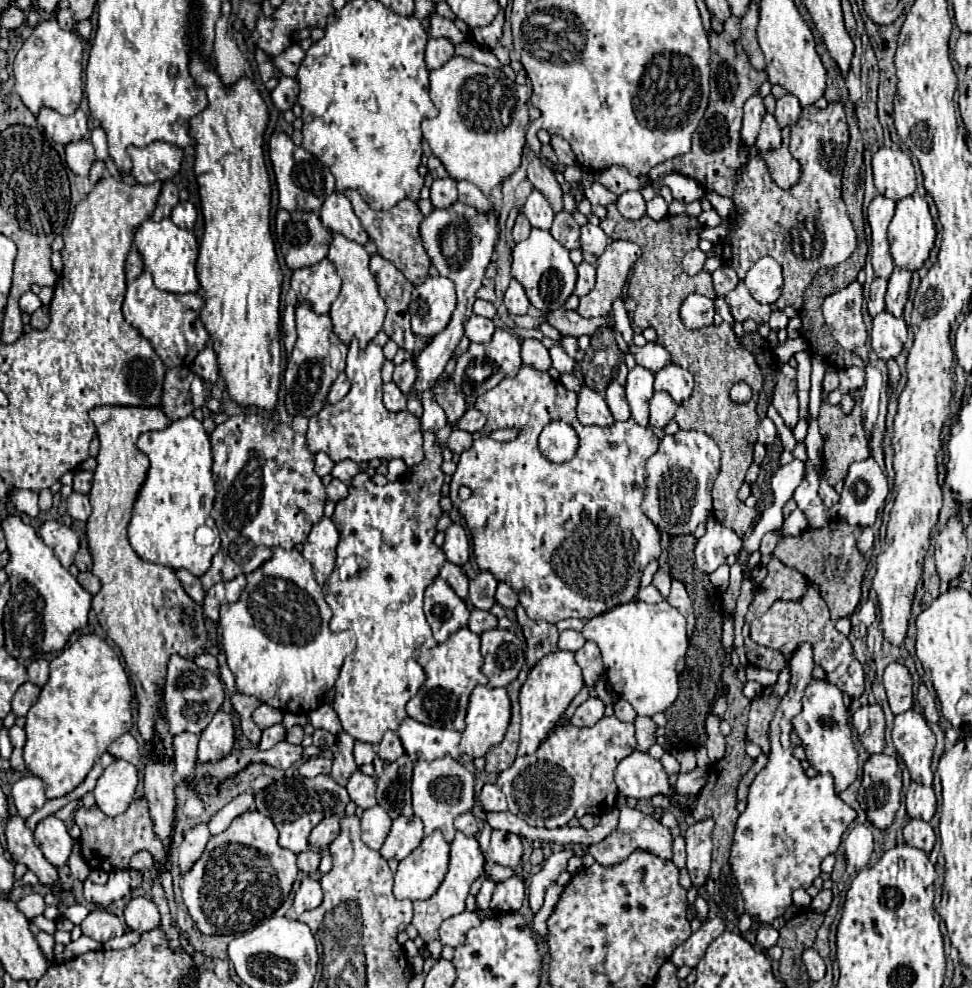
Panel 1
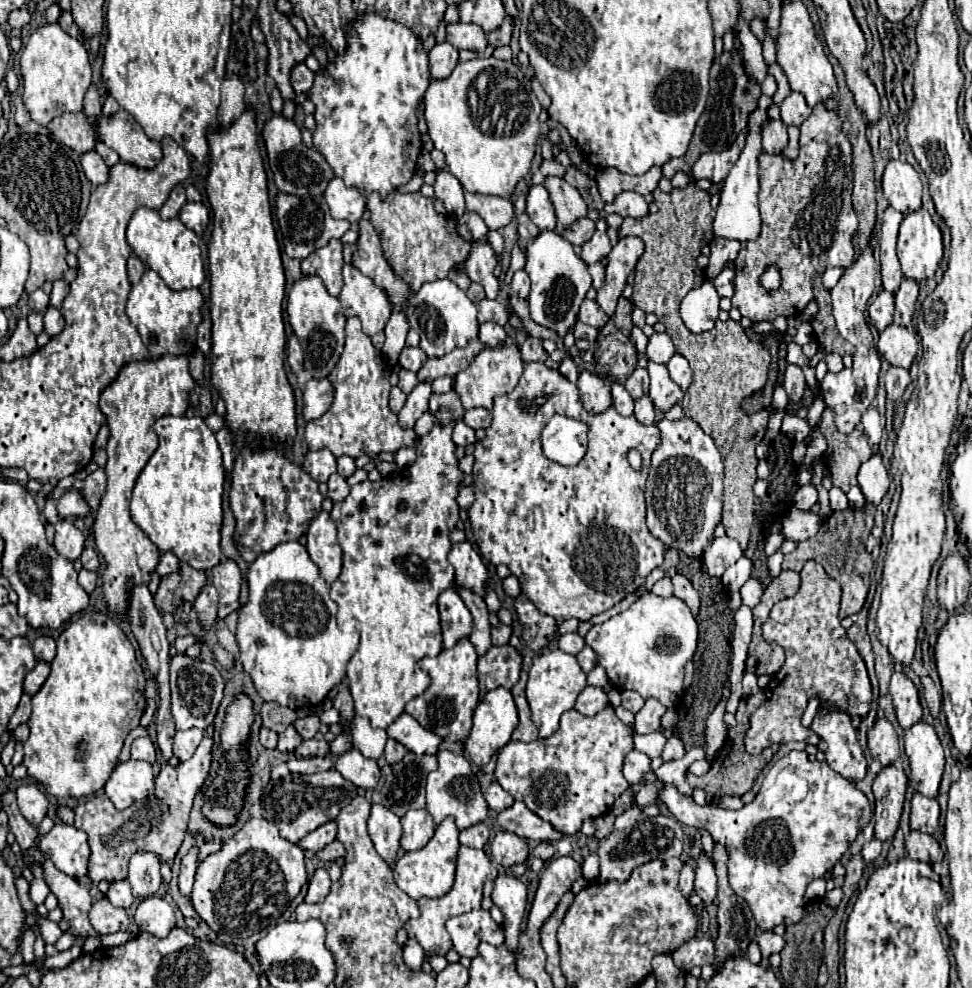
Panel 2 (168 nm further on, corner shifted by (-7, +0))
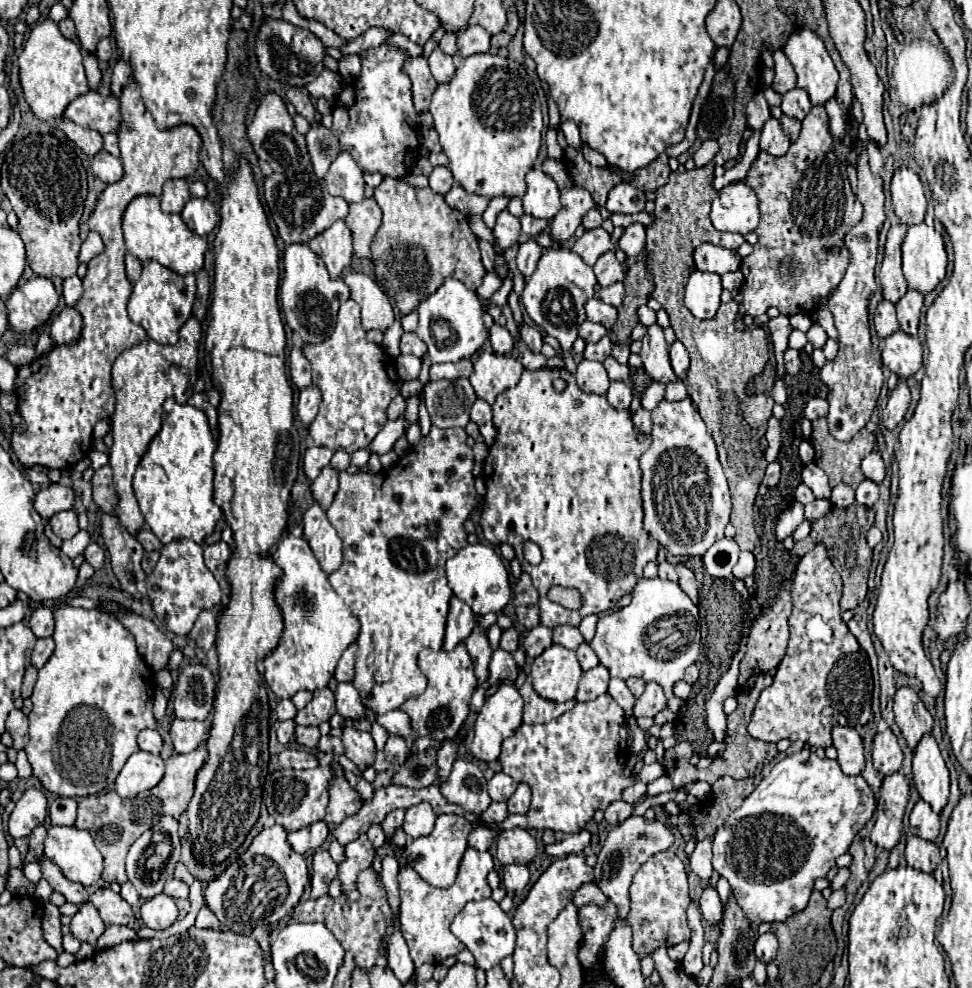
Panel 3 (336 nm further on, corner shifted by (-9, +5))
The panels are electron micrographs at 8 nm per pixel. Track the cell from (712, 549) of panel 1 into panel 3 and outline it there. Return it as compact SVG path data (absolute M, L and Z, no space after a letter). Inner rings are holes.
M720 539L716 541L706 553L704 553L704 569L708 575L712 577L720 577L720 579L728 579L732 577L732 567L738 561L738 543L736 539Z

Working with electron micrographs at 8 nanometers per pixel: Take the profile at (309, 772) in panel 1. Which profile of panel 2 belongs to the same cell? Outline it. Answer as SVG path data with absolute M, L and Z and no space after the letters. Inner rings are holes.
M290 758L288 762L290 772L298 772L298 774L314 774L314 772L322 772L322 770L330 770L332 768L332 758Z

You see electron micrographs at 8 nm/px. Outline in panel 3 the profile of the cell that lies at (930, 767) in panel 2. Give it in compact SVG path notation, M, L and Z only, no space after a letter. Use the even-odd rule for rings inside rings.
M926 733L916 745L912 769L914 769L914 785L920 797L926 803L930 803L930 807L936 813L940 813L948 801L950 777L948 777L946 761L932 733Z

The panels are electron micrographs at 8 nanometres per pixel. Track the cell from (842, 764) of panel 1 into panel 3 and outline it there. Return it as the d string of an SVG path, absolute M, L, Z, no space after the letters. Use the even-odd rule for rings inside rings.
M832 727L834 747L838 751L838 763L846 775L860 775L864 771L864 745L854 727Z

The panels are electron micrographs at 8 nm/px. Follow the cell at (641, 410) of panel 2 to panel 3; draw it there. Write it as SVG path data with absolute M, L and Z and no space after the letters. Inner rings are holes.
M638 407L638 409L632 413L632 421L634 421L634 425L640 429L640 433L650 433L650 429L652 429L650 411L646 411L644 407Z

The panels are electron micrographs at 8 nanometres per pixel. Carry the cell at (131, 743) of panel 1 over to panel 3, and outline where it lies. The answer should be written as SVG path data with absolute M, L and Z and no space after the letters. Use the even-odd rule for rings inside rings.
M144 729L138 733L138 747L142 751L158 755L162 751L162 737L156 729Z

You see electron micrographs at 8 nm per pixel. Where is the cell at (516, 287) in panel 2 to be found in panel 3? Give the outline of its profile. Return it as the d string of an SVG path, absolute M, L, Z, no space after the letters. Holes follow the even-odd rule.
M532 239L520 243L520 249L518 249L518 257L516 257L516 263L518 263L518 269L520 273L528 279L534 271L536 271L536 263L542 255L542 247L536 245Z

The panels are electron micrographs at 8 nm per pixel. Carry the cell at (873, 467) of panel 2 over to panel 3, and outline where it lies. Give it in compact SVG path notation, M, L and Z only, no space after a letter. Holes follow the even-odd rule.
M872 451L870 455L866 455L862 459L862 473L866 479L870 479L874 483L882 483L884 475L886 475L886 467L884 467L884 461L878 451Z

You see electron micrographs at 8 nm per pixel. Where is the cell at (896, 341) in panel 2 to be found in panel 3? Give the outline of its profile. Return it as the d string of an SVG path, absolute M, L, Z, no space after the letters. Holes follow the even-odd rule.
M896 331L884 339L882 363L896 375L908 379L922 367L922 345L918 337Z

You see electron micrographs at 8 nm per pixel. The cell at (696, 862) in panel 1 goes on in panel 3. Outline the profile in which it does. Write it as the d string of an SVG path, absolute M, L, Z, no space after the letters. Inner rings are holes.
M706 885L704 887L698 903L700 903L702 917L708 923L720 923L720 919L722 919L722 901L720 901L718 891L716 891L714 885Z

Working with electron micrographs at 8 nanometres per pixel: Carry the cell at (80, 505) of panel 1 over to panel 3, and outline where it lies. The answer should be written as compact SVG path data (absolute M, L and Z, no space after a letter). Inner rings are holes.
M52 483L50 487L42 489L36 493L36 501L34 501L34 509L46 519L52 517L60 511L68 511L74 507L74 491L70 485L64 483Z

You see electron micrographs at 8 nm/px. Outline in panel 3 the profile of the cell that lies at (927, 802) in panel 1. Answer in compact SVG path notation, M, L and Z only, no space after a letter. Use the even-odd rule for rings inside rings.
M918 799L910 813L910 831L928 841L936 841L938 837L940 817L932 811L932 807L924 799Z

